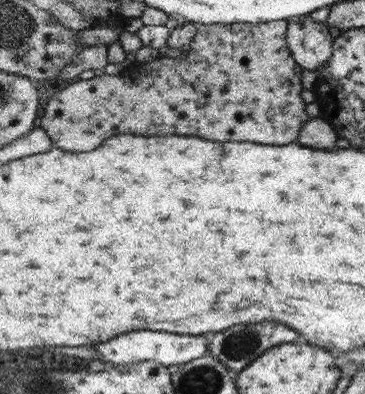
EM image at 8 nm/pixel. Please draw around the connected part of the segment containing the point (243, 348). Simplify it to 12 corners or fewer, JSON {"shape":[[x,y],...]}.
{"shape":[[280,322],[240,324],[210,338],[210,355],[237,374],[258,354],[294,342]]}

